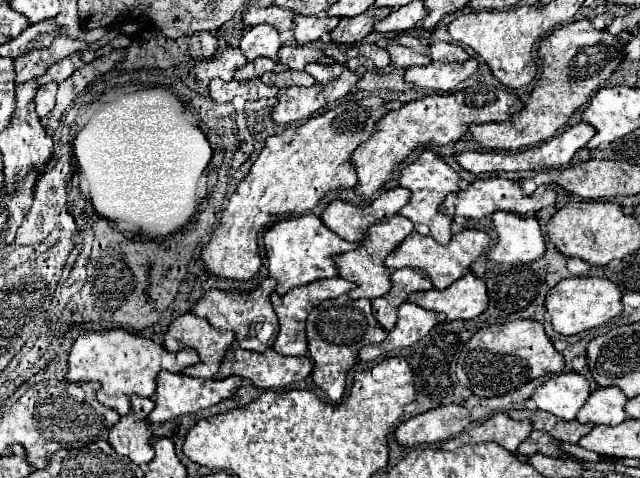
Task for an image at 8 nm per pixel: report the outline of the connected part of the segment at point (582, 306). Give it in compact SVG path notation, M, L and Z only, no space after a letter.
M565 278L557 286L553 286L551 294L547 296L547 314L555 332L559 334L579 334L609 322L611 318L619 316L623 310L621 290L615 282L605 278Z

